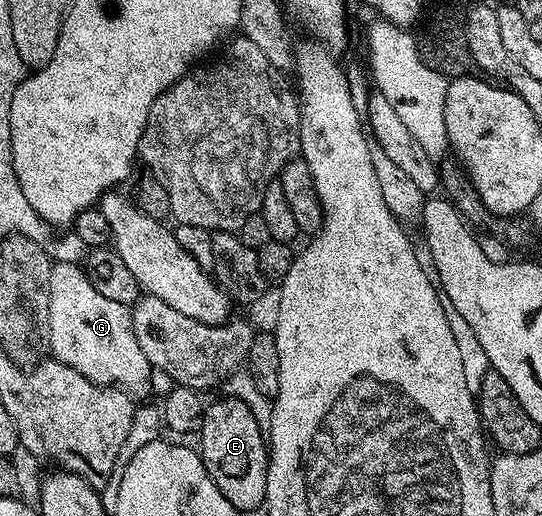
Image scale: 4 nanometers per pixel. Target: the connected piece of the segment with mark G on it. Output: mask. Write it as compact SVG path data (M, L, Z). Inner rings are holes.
M53 262L50 272L48 349L55 361L66 364L99 386L116 386L141 400L152 390L154 371L146 352L138 348L129 307L109 300L90 284L85 267L75 262Z

